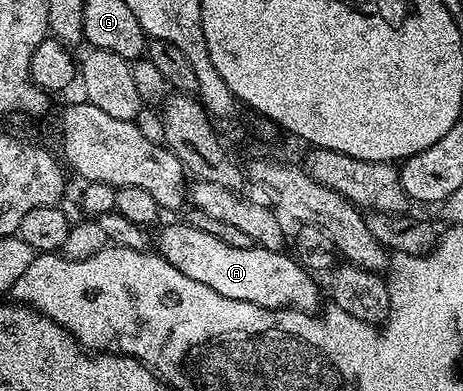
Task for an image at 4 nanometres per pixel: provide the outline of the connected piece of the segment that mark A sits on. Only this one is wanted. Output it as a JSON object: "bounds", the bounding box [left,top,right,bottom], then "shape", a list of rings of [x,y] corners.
{"bounds":[154,222,320,313],"shape":[[[185,222],[166,225],[164,233],[154,240],[154,248],[174,270],[182,270],[186,278],[194,278],[194,282],[218,290],[222,298],[234,298],[263,308],[297,308],[299,312],[311,313],[319,309],[316,308],[320,304],[317,277],[295,255],[287,256],[287,251],[271,252],[259,246],[239,249]]]}

